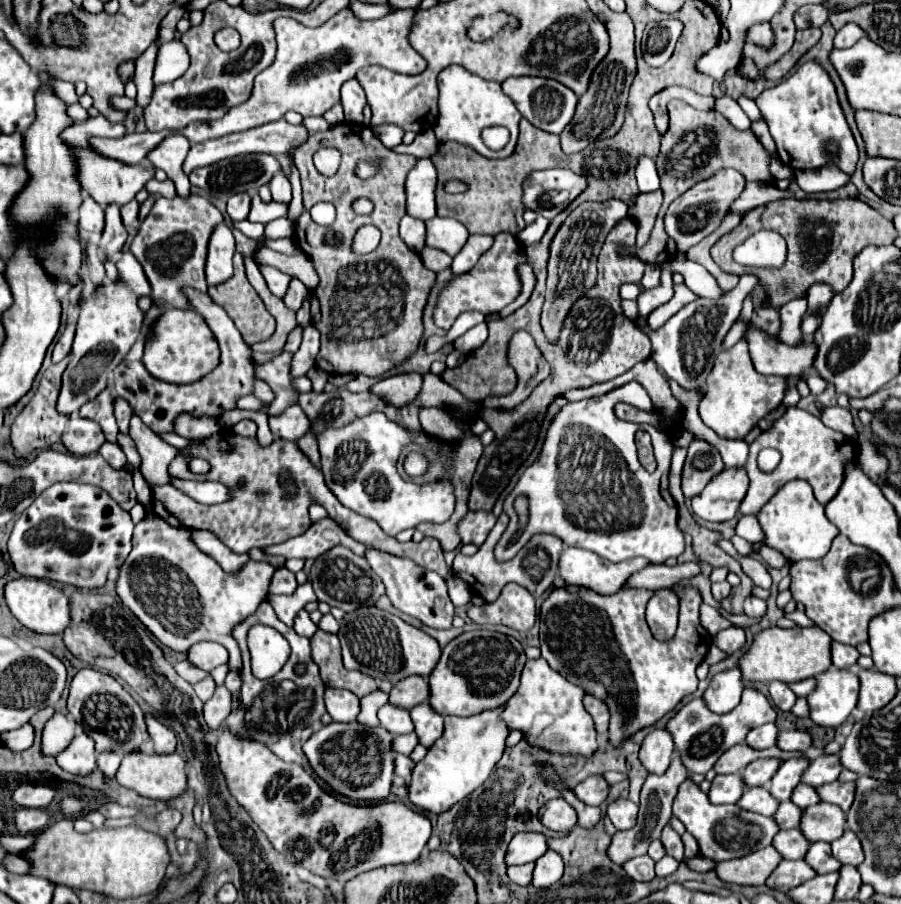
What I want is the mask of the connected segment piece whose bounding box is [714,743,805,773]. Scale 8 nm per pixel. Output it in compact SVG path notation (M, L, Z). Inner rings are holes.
M734 745L730 747L714 765L716 773L740 773L750 761L758 759L758 757L778 757L783 761L793 757L805 757L803 752L786 752L778 751L776 747L764 749L764 751L756 751L756 749L748 749L748 745Z

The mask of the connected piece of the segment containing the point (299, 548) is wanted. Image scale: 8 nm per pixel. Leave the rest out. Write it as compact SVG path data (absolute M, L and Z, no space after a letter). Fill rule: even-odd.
M322 519L312 523L310 529L302 537L292 537L280 545L268 545L262 549L264 555L280 555L284 559L300 557L300 559L316 559L330 551L336 545L348 547L352 553L364 557L366 547L348 537L332 519Z

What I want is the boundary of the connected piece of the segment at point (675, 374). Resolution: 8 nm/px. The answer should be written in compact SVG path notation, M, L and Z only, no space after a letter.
M744 275L740 277L740 283L724 293L720 299L698 299L680 309L672 319L668 319L662 327L650 329L644 321L640 323L640 331L648 335L652 343L652 359L658 363L658 367L670 377L676 379L676 383L684 389L694 389L706 383L708 373L714 367L714 361L722 349L724 337L738 319L742 311L742 301L746 293L756 285L756 277Z

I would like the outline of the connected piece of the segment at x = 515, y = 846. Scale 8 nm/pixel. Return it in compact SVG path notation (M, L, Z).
M518 833L512 837L504 863L506 865L522 865L532 863L546 853L546 839L540 833Z

